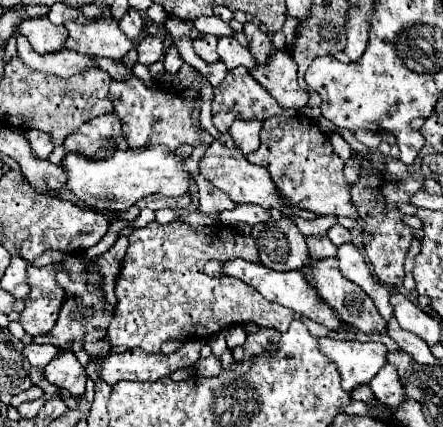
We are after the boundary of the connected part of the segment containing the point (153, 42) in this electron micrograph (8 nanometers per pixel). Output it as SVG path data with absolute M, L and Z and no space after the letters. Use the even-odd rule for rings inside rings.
M143 36L137 44L137 52L139 52L139 64L149 66L161 60L161 40L157 36Z

